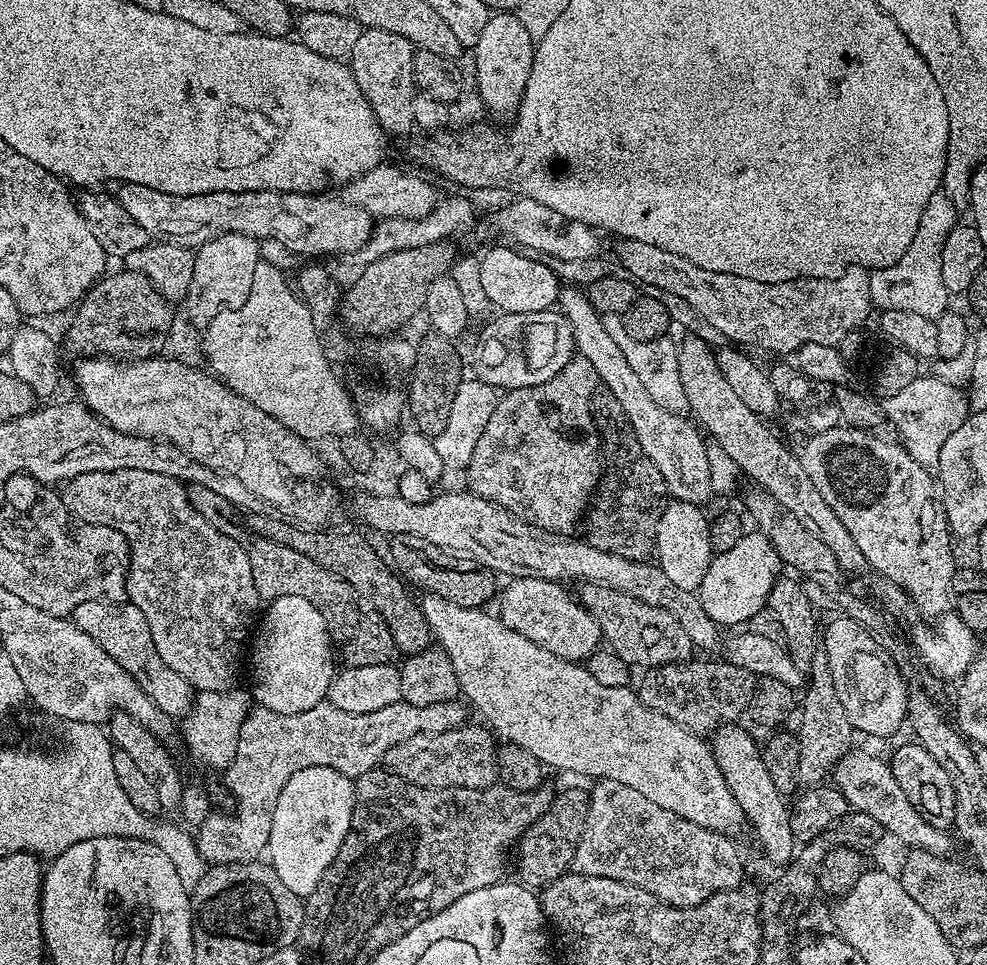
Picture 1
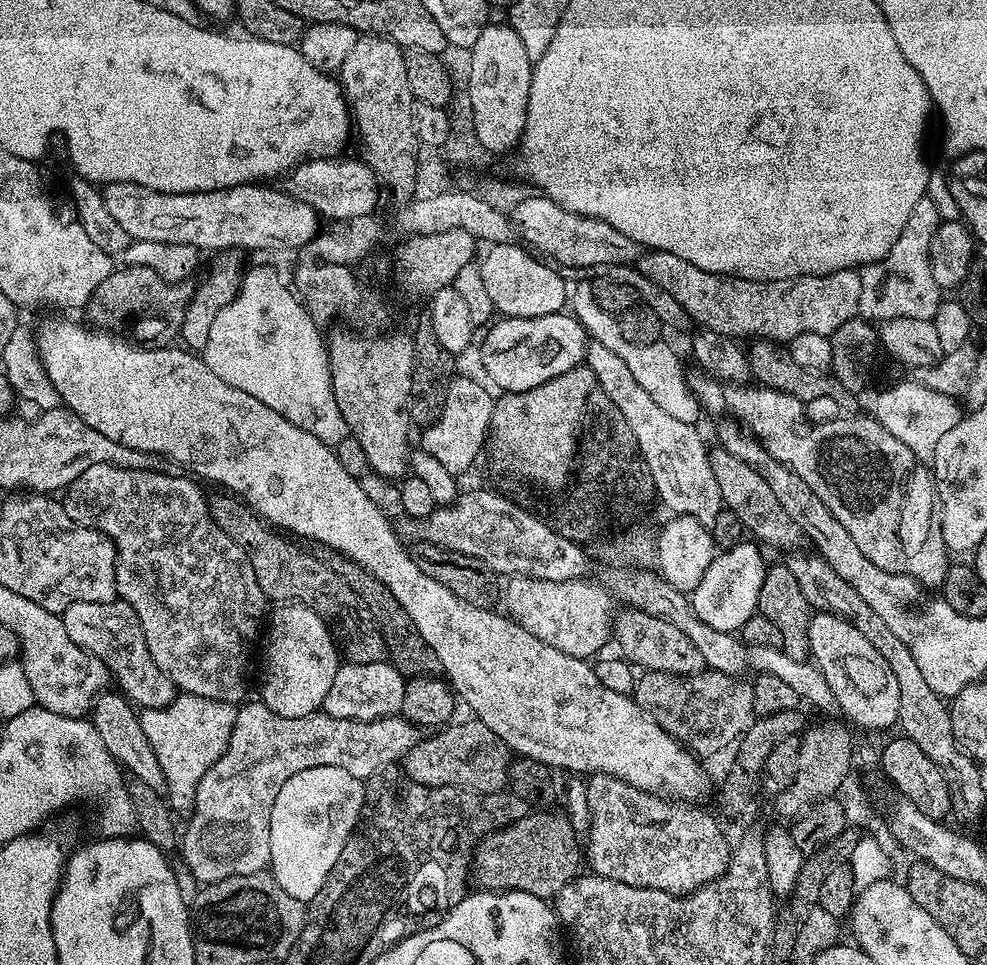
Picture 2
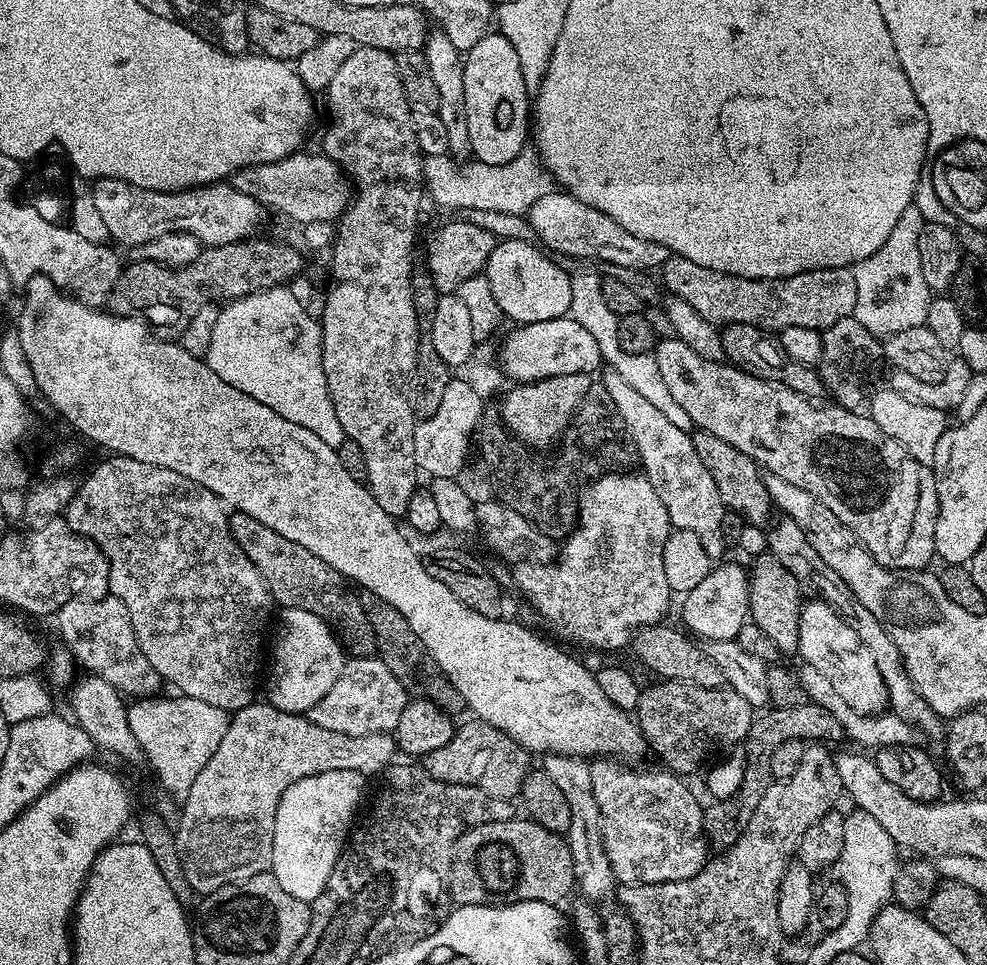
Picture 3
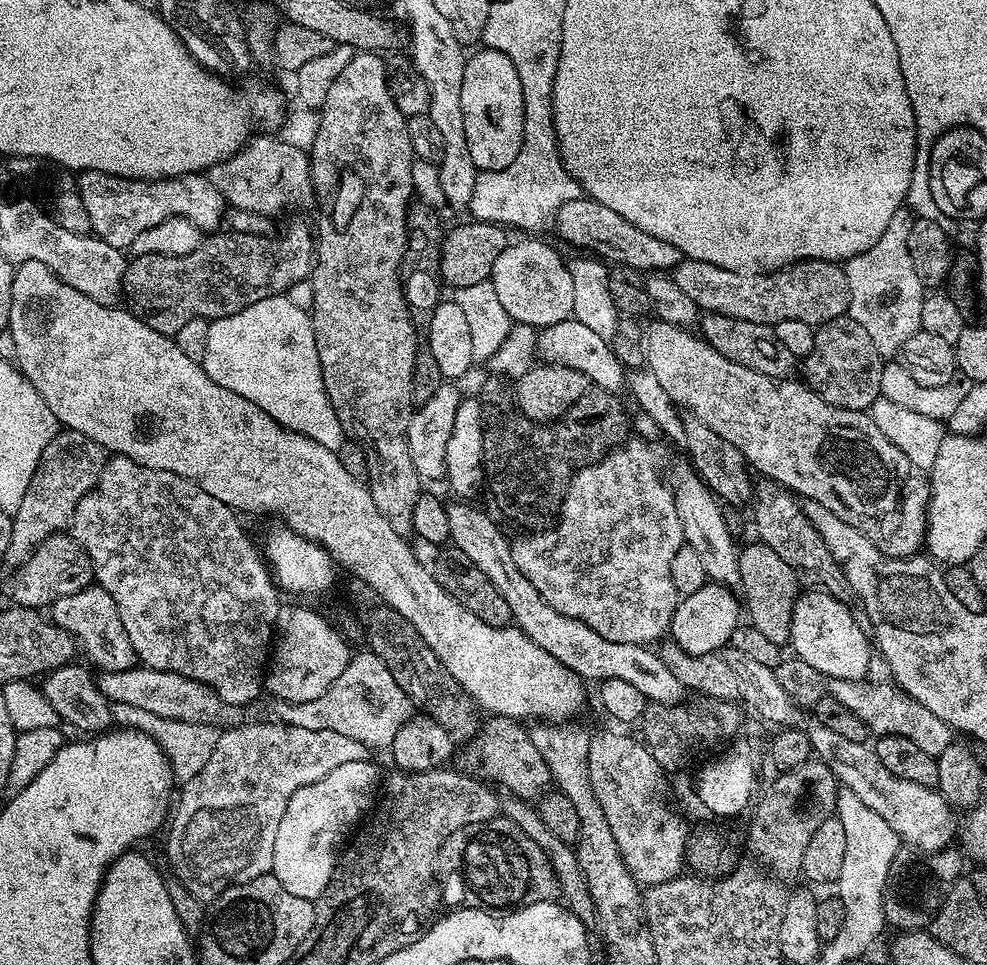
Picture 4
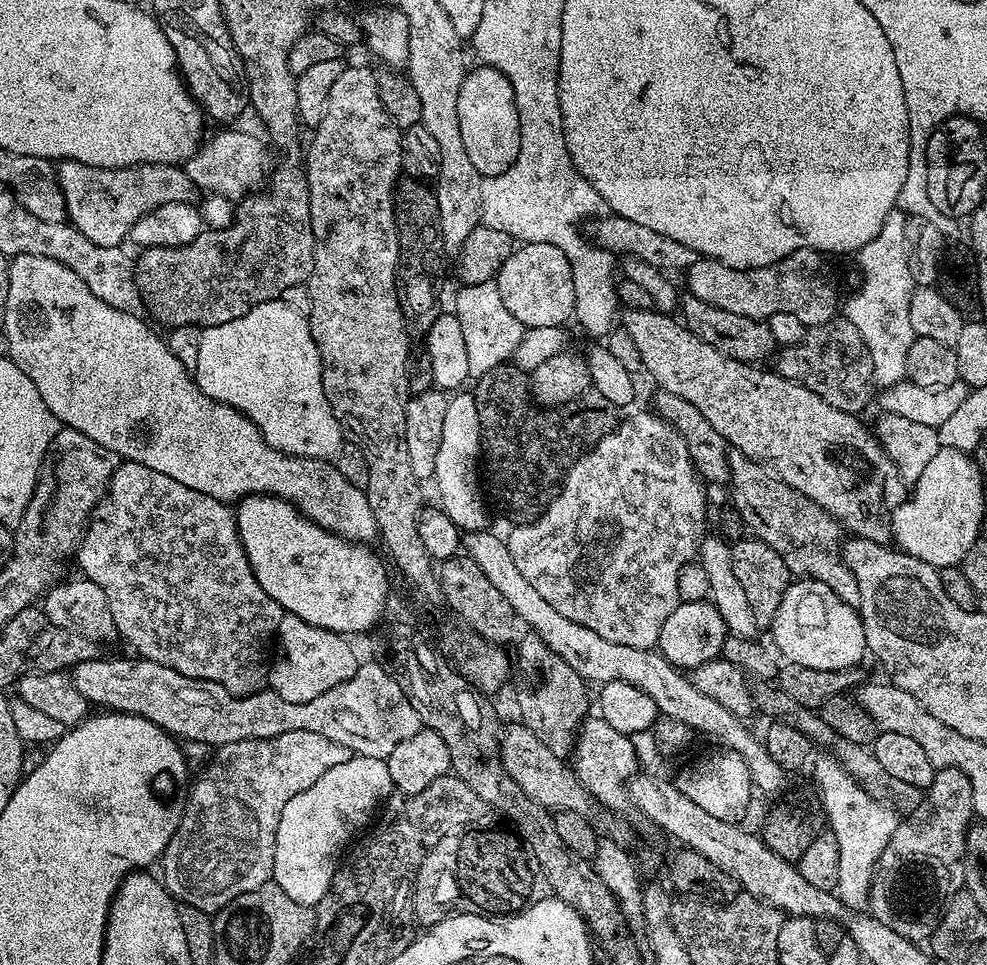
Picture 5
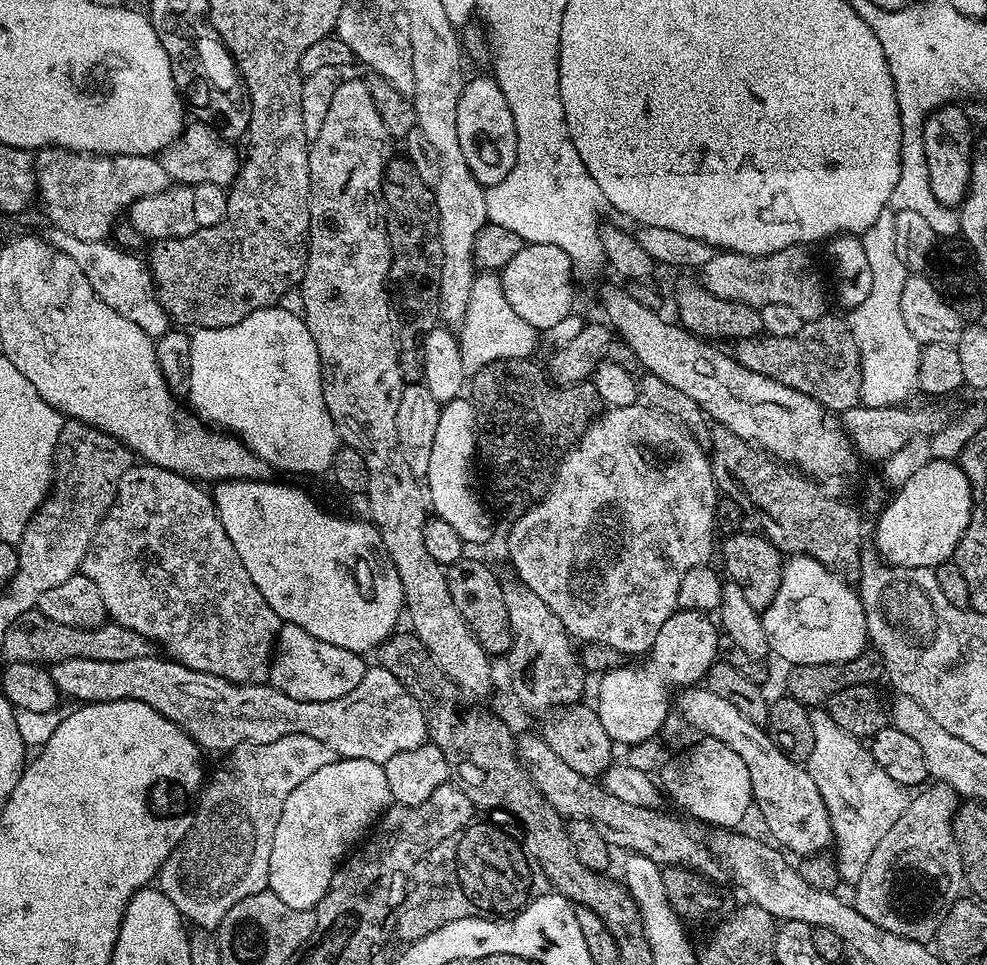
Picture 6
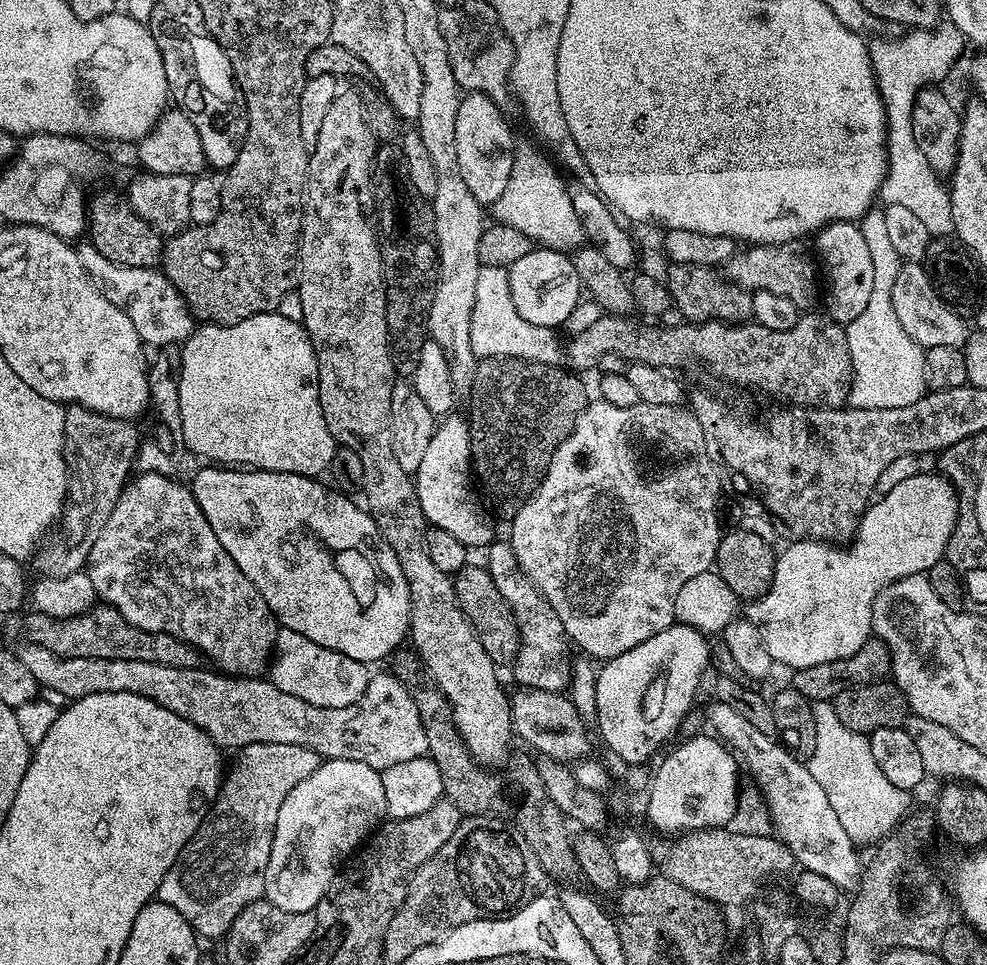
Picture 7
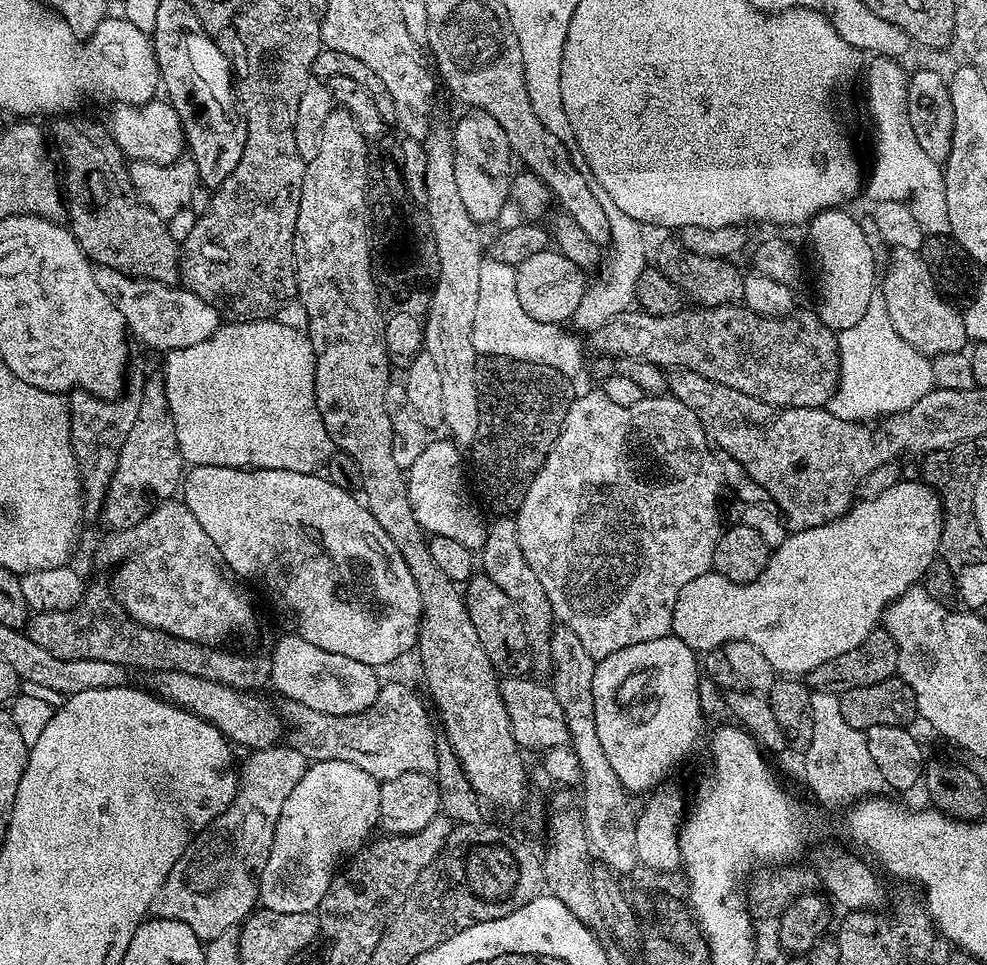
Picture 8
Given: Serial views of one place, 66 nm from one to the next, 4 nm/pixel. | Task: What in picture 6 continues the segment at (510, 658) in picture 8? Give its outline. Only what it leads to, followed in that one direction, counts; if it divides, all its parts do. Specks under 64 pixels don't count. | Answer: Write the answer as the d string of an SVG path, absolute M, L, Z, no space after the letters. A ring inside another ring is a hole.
M465 558L447 565L450 598L458 606L458 614L466 626L476 635L478 642L487 650L489 657L503 657L512 645L512 627L506 614L506 598L502 594L502 580L498 578L480 560Z

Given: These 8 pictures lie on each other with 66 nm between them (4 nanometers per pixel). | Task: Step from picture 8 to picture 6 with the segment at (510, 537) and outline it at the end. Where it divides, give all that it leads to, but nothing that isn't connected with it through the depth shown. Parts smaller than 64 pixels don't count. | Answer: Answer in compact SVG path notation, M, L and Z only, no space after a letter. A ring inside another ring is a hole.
M519 582L502 583L502 594L506 598L506 614L510 618L512 627L512 645L506 654L506 661L508 660L508 680L512 683L513 694L532 712L545 711L544 713L547 713L549 710L581 703L585 699L584 676L586 677L586 669L578 652L572 649L573 639L565 632L562 622L558 622L554 610L550 610L550 606L546 606L546 602L542 602L542 598L535 596L524 584Z

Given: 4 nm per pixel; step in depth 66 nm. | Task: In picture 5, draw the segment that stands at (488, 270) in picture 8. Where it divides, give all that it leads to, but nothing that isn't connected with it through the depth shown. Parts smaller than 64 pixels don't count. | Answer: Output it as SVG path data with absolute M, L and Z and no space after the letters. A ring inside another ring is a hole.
M495 280L466 284L456 296L454 315L462 322L462 335L466 341L466 355L470 362L469 377L485 376L494 366L507 364L513 359L526 327L506 310Z

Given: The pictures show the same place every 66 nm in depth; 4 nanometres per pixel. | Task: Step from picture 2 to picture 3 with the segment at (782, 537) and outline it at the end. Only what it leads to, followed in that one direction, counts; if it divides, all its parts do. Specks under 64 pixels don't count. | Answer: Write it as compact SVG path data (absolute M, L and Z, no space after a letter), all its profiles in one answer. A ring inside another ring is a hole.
M697 431L693 435L693 440L698 458L705 463L710 478L714 480L714 484L718 488L718 494L723 500L725 509L738 513L751 527L752 525L765 527L769 523L768 518L770 512L774 510L774 505L769 491L766 490L763 473L756 461L709 432Z

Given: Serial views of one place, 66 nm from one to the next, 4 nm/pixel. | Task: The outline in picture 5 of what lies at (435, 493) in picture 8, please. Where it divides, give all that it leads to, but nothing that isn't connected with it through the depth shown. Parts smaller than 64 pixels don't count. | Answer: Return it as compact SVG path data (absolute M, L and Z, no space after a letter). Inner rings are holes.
M468 390L457 391L448 396L446 418L442 421L442 440L438 442L438 458L434 458L434 485L436 484L436 492L440 495L439 507L450 514L454 526L458 526L464 534L482 532L489 527L488 508L480 497L482 480L478 475L478 461L481 456L480 423L475 395Z

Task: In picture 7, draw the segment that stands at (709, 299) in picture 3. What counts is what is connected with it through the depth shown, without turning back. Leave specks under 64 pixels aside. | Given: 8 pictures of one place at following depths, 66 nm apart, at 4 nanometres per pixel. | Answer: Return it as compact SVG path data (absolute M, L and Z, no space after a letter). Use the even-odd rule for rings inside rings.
M800 242L791 244L754 244L737 251L736 255L731 256L722 266L722 276L727 283L737 284L747 288L749 292L769 292L770 294L782 294L782 298L790 298L794 306L801 310L808 310L813 307L816 300L816 276L818 280L818 268L810 257L804 253L805 245Z

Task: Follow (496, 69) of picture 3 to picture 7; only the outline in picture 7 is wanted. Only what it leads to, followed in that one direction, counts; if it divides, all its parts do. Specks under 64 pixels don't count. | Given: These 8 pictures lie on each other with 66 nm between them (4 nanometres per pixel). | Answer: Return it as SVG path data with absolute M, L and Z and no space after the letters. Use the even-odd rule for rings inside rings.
M468 92L458 106L458 118L454 121L454 146L458 146L458 170L466 182L470 194L482 206L495 204L510 182L510 170L514 155L512 128L504 117L505 109L486 94Z

